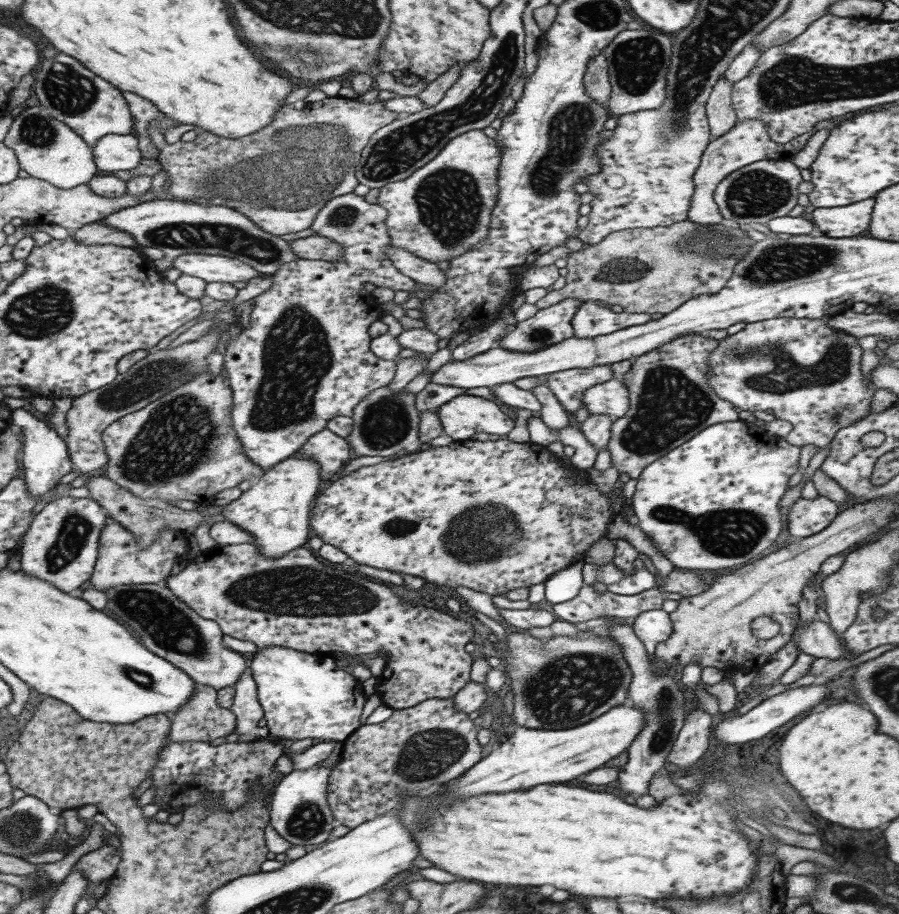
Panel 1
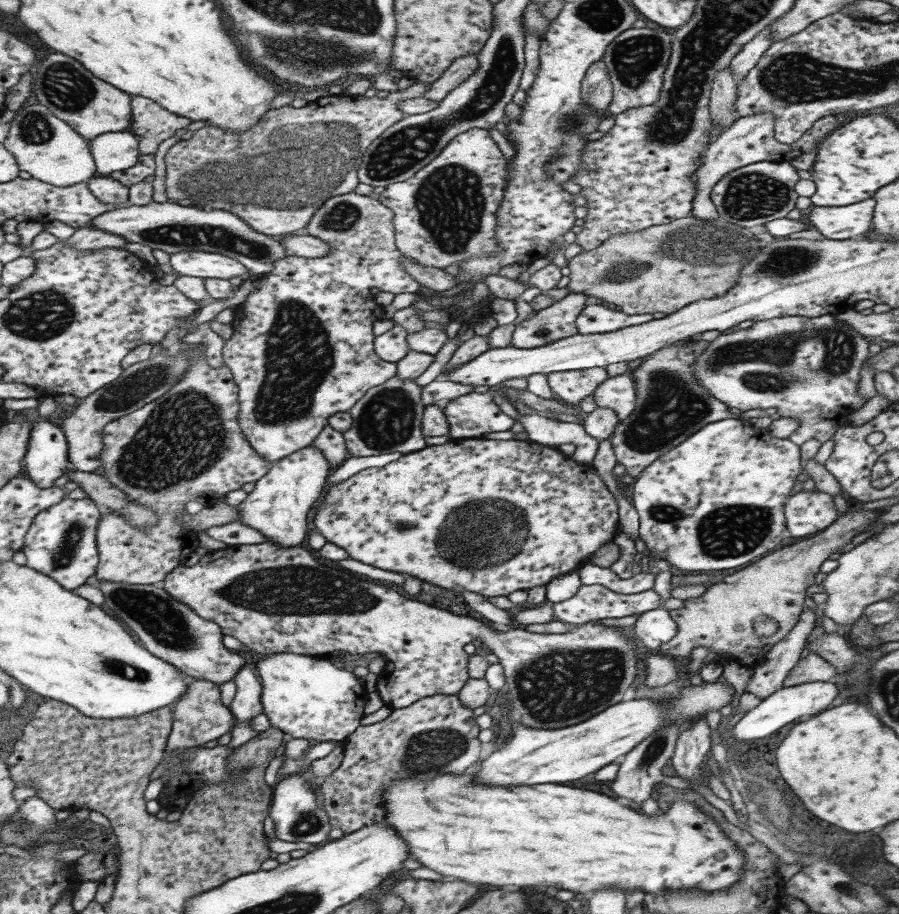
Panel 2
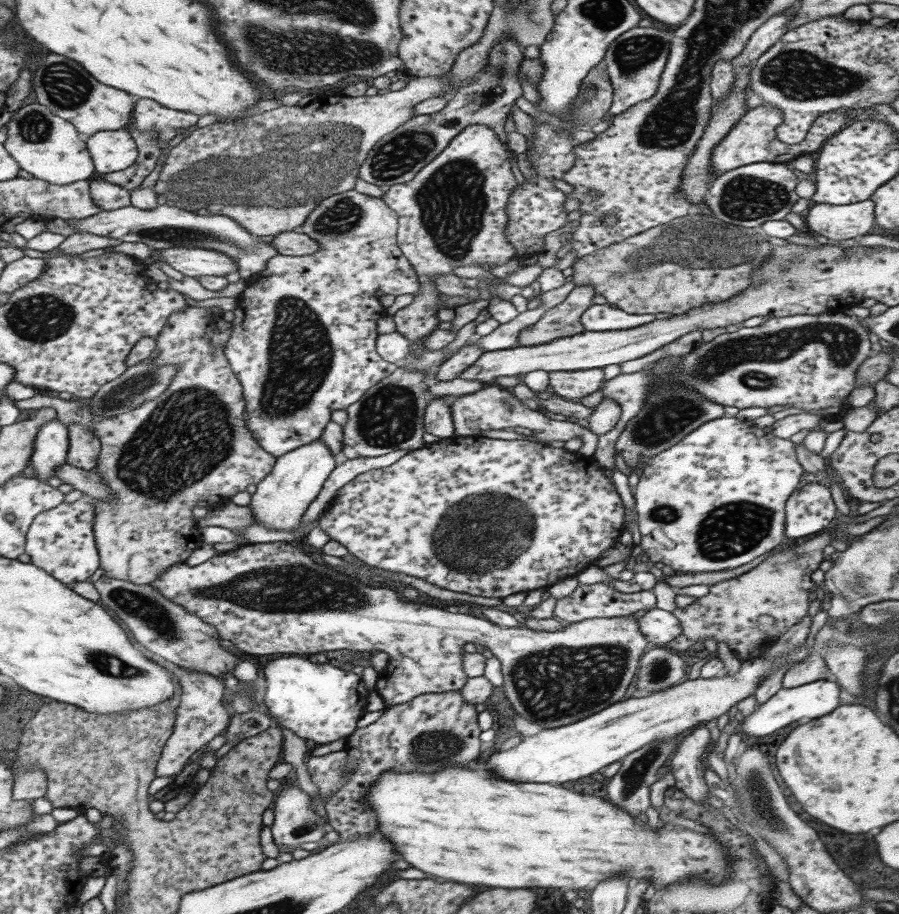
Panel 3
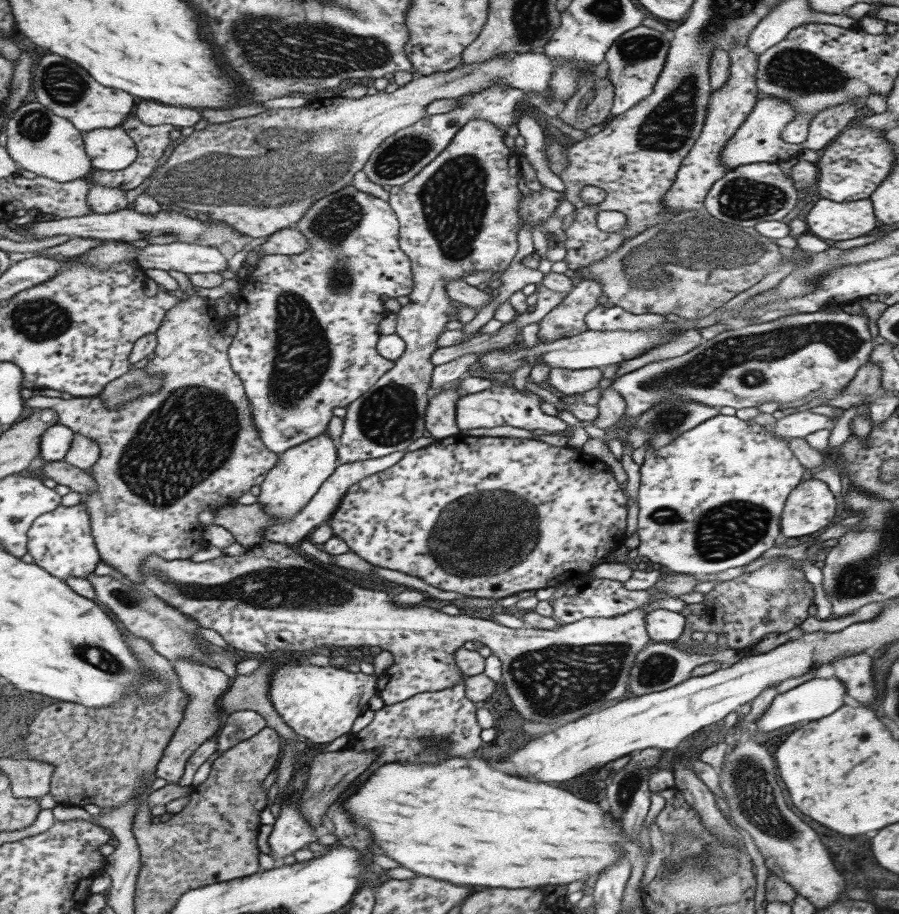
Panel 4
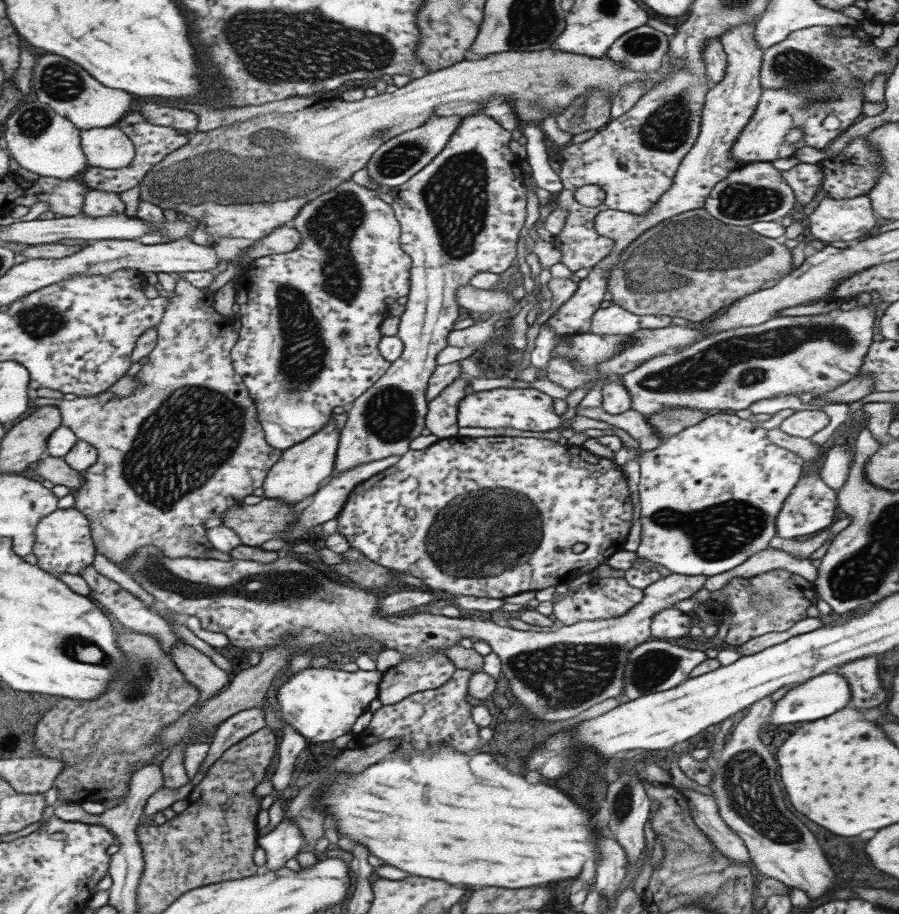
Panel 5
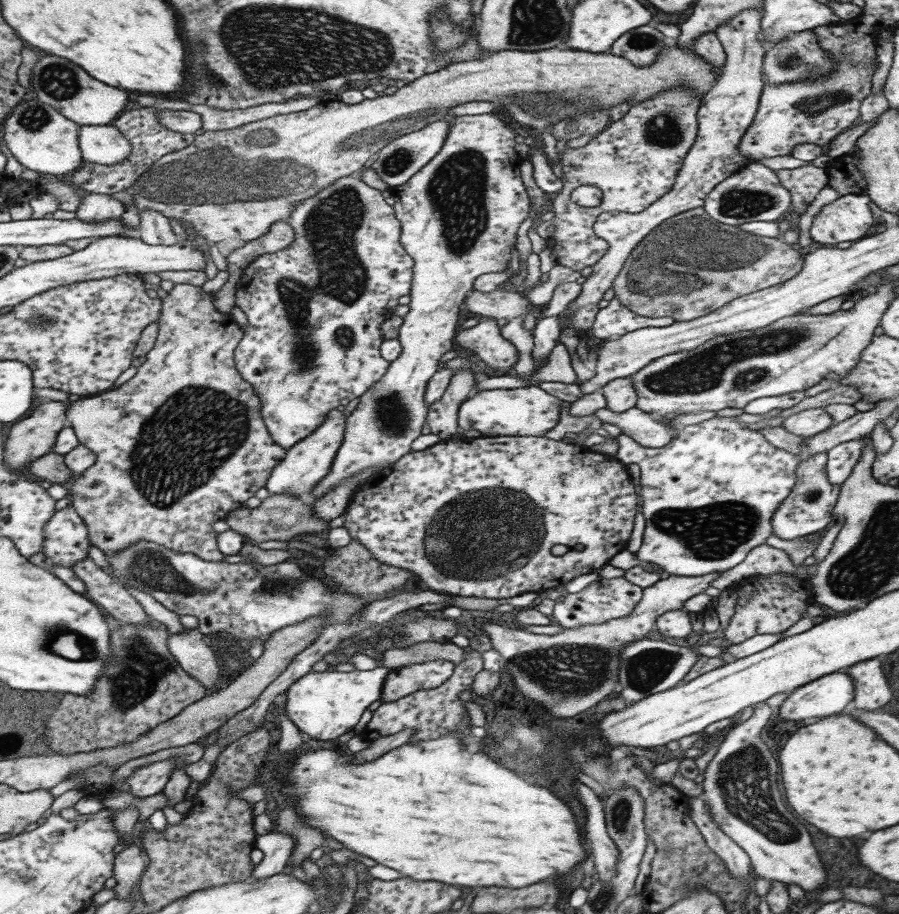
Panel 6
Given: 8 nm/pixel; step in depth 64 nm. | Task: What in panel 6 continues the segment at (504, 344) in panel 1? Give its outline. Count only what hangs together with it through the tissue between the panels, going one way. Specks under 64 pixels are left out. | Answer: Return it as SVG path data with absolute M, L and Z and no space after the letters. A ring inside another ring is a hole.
M742 10L728 24L718 26L715 34L726 53L725 65L714 87L704 95L697 114L698 132L694 144L684 157L678 169L676 182L664 196L652 203L644 211L632 214L622 211L608 211L598 215L593 224L594 232L609 244L605 255L592 266L592 273L586 277L580 295L558 315L561 330L571 326L579 333L588 332L594 325L595 316L600 310L598 302L604 292L612 286L616 275L631 257L638 243L665 220L705 203L705 198L720 181L742 169L749 161L738 150L742 135L750 127L758 110L759 100L764 88L763 60L767 46L760 40L762 13L760 10Z

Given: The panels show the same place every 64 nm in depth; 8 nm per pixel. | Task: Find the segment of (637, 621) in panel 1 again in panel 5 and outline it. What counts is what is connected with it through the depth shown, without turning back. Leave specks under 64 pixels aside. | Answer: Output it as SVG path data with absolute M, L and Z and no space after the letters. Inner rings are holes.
M668 607L652 617L650 628L653 639L682 638L690 632L690 616L675 607Z

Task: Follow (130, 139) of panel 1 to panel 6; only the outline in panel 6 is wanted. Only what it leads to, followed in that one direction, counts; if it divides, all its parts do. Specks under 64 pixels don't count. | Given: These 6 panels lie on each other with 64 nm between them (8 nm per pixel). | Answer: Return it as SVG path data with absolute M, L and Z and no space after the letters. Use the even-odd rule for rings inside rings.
M113 125L79 127L78 142L85 162L104 166L120 164L132 152L130 141Z

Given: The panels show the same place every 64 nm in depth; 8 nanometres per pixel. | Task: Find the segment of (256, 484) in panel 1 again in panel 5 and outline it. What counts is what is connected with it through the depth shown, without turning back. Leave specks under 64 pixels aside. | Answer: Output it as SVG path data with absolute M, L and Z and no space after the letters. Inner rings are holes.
M332 412L328 424L320 432L282 451L278 463L270 468L261 486L264 489L264 498L282 500L288 506L296 506L304 498L312 496L332 476L332 473L335 472L335 461L340 442L340 430L336 430L334 419L336 419L336 414Z

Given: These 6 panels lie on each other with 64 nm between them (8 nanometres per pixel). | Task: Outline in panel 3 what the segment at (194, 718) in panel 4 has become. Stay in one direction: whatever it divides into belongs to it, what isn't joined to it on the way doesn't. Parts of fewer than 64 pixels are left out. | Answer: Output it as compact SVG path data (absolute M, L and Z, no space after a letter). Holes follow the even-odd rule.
M171 663L168 669L176 676L180 684L181 700L176 709L176 723L173 733L168 737L158 766L155 770L156 776L172 776L180 774L184 766L192 759L196 750L200 750L204 744L214 740L216 736L222 735L231 718L231 709L224 701L226 695L226 684L224 678L216 678L206 672L192 672L178 664Z

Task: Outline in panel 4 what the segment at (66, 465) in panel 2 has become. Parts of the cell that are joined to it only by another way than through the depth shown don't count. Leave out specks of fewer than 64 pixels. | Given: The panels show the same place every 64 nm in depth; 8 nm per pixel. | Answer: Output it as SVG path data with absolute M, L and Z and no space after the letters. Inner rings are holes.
M59 422L46 429L42 433L42 439L40 439L40 453L38 458L42 459L42 465L62 461L72 444L72 439L74 439L72 429Z

